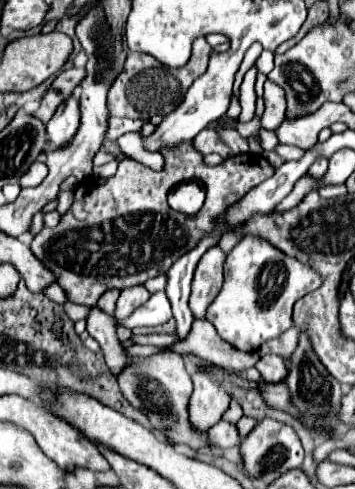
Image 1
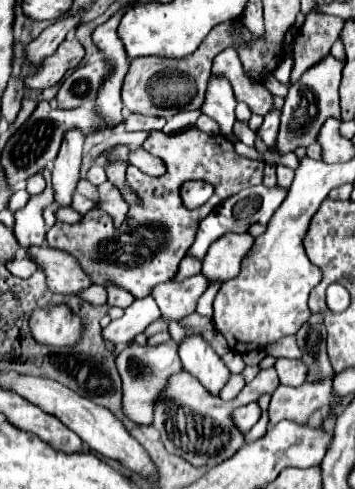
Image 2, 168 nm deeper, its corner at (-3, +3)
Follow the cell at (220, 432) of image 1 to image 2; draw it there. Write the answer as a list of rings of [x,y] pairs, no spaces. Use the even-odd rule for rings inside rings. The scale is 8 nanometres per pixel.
[[[249,403],[249,405],[245,405],[245,407],[235,409],[231,419],[235,419],[235,427],[239,427],[239,431],[247,433],[247,431],[259,421],[259,417],[261,417],[259,405],[257,405],[257,403]]]

